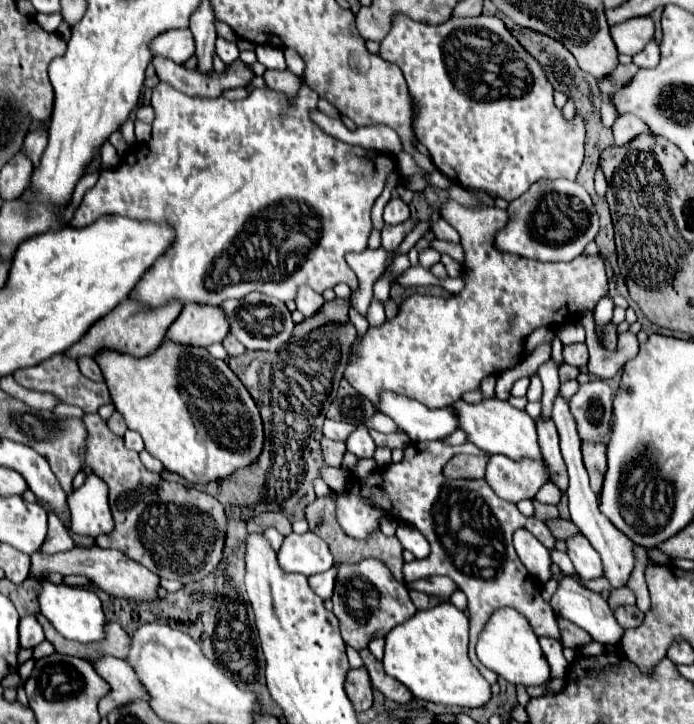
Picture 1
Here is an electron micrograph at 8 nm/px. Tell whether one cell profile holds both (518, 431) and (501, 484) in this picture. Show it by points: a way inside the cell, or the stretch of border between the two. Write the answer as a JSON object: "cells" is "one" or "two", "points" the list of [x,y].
{"cells":"two","points":[[491,455],[504,455],[516,462],[531,460],[533,463],[541,464],[545,475],[549,479]]}

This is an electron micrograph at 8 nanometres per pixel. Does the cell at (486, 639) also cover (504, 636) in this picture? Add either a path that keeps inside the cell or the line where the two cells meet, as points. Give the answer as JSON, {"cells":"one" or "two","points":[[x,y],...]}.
{"cells":"one","points":[[495,638]]}

